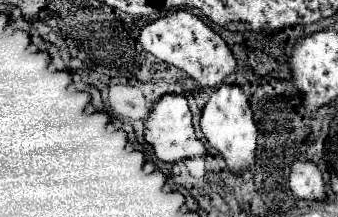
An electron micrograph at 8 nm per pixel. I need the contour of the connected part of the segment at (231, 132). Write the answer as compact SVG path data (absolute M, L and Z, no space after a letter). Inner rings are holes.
M220 86L210 94L208 104L202 110L202 120L200 128L204 132L204 138L212 148L216 148L222 158L228 164L230 174L244 174L256 164L256 138L258 138L258 128L252 118L252 108L248 98L238 86Z

